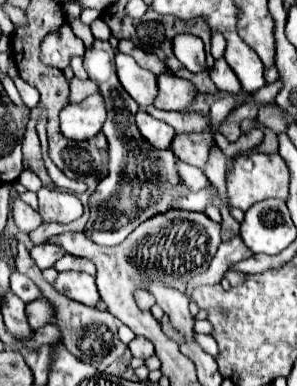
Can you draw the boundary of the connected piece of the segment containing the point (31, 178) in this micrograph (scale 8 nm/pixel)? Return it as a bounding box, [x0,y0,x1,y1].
[19,170,41,192]

